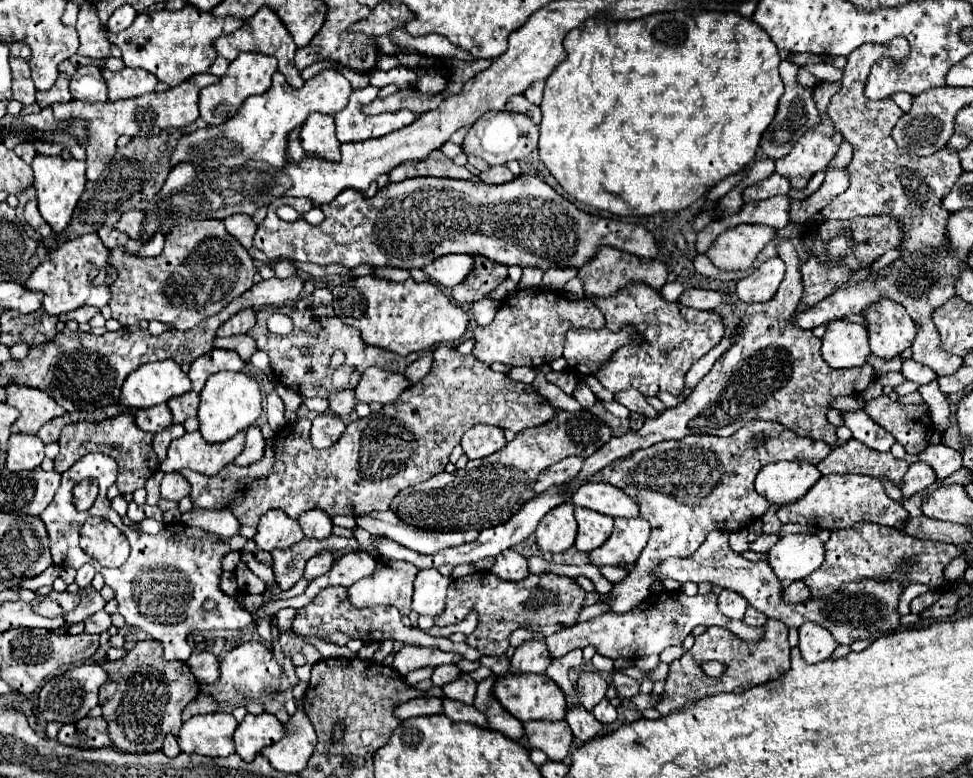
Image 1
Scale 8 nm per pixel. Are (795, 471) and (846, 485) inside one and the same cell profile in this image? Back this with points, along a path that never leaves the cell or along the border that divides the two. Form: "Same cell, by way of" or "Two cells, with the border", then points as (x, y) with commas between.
Two cells, with the border (781, 505), (794, 503), (802, 498), (823, 475)

